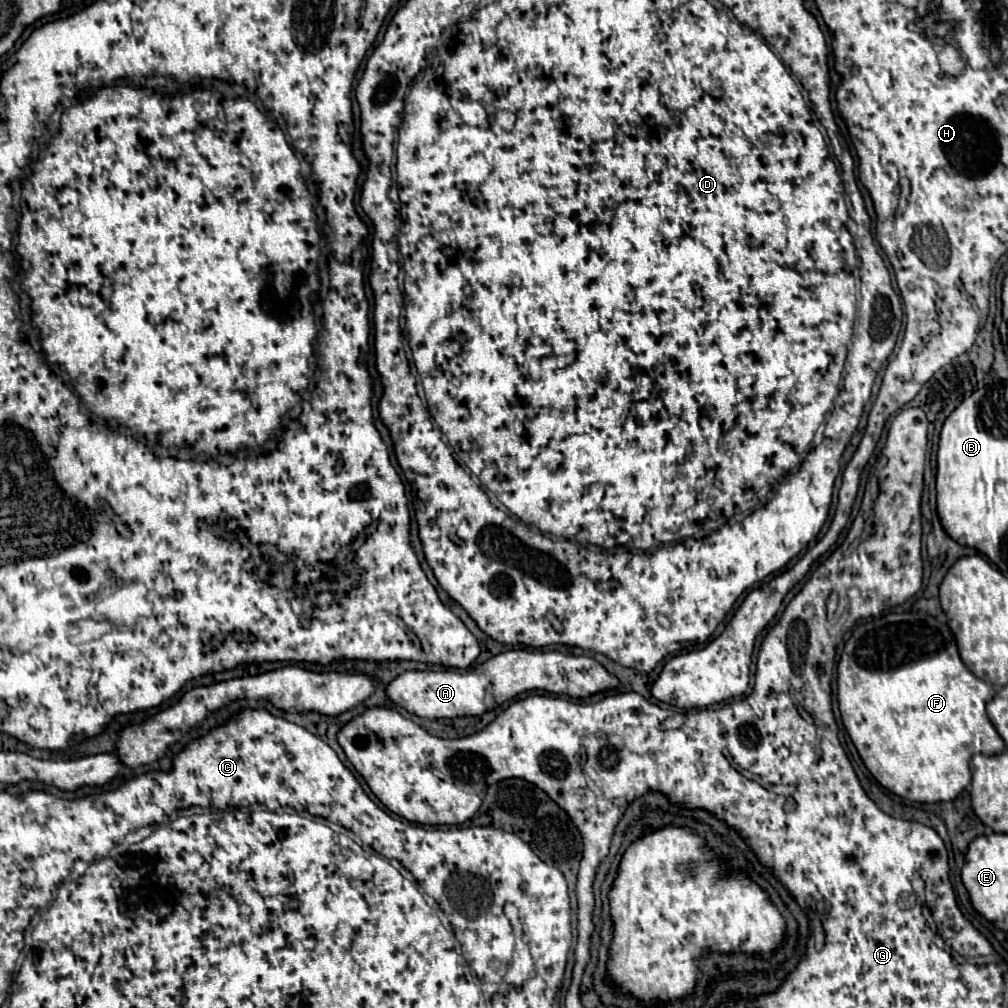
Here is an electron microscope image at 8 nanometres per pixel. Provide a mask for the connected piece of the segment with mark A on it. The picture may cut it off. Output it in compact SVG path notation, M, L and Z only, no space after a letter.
M509 650L493 656L491 660L471 670L413 670L399 674L389 686L387 696L403 706L409 714L417 714L429 720L477 716L497 704L503 704L529 690L547 690L553 694L565 694L571 698L589 698L593 694L613 690L619 686L615 674L607 672L597 660L589 656L573 656L563 652L543 650Z

